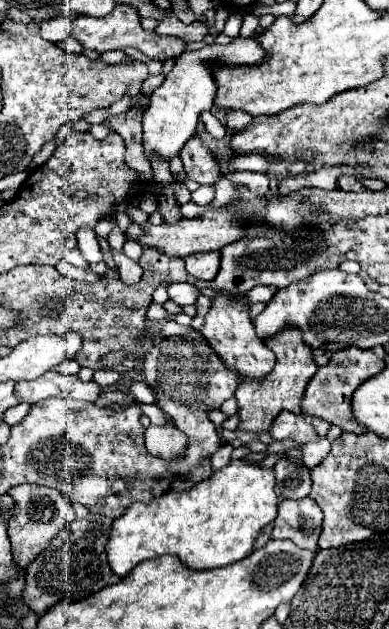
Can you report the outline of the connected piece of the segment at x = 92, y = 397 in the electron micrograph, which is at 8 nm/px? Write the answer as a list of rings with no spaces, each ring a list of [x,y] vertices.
[[[46,372],[34,380],[24,380],[16,384],[16,394],[20,402],[36,404],[46,398],[56,396],[70,396],[74,400],[96,402],[100,394],[100,386],[96,382],[82,382],[78,376],[64,376],[60,372]]]

